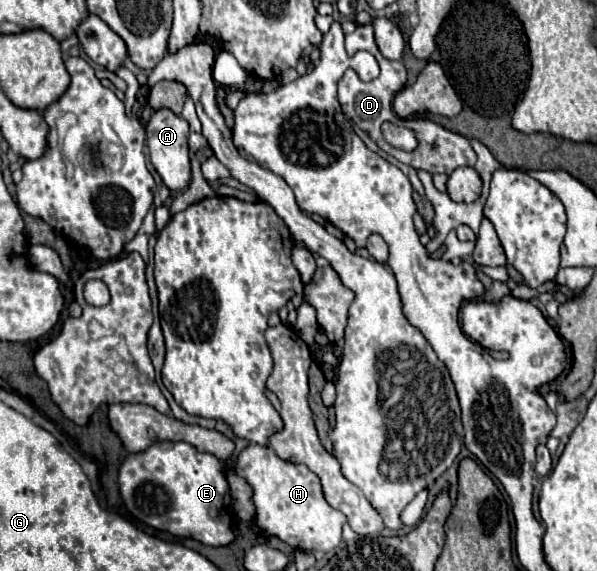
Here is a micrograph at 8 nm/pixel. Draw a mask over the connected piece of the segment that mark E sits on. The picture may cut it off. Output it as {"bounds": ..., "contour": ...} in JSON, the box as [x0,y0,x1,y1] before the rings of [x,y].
{"bounds":[120,441,234,547],"contour":[[[156,441],[146,451],[128,455],[120,465],[120,493],[126,509],[142,523],[196,539],[210,547],[226,547],[234,541],[230,485],[222,461],[184,441]]]}

